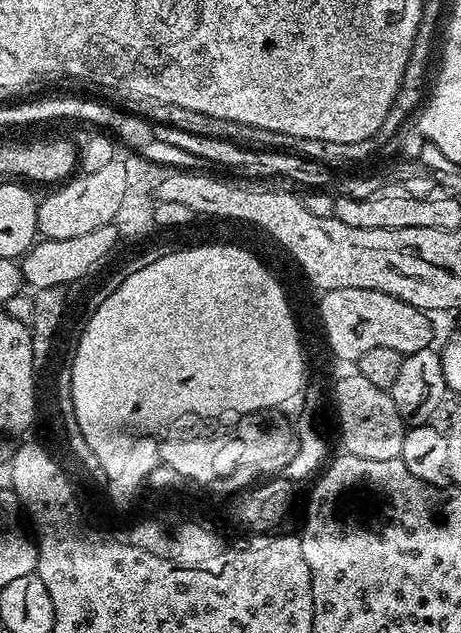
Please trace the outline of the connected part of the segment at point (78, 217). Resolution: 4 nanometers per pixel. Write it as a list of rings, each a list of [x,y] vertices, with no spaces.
[[[114,159],[107,163],[107,167],[99,167],[99,171],[81,173],[75,177],[58,184],[53,189],[54,193],[40,198],[37,206],[37,232],[42,238],[75,239],[75,235],[95,231],[95,227],[114,224],[116,211],[123,202],[127,188],[123,160]]]

